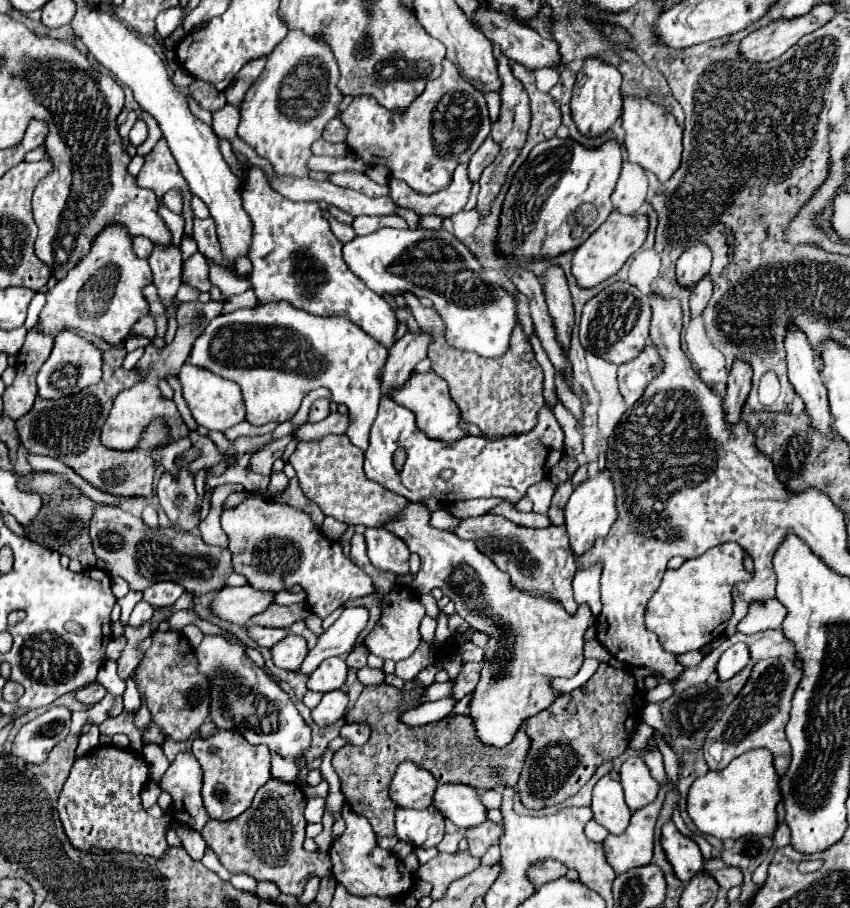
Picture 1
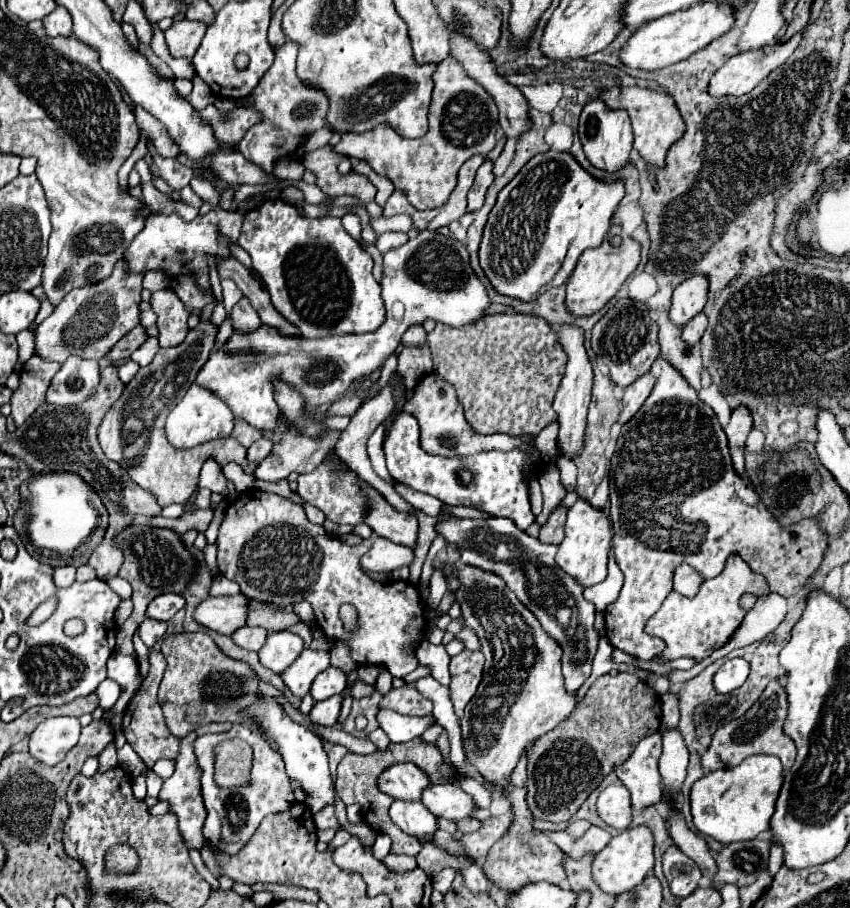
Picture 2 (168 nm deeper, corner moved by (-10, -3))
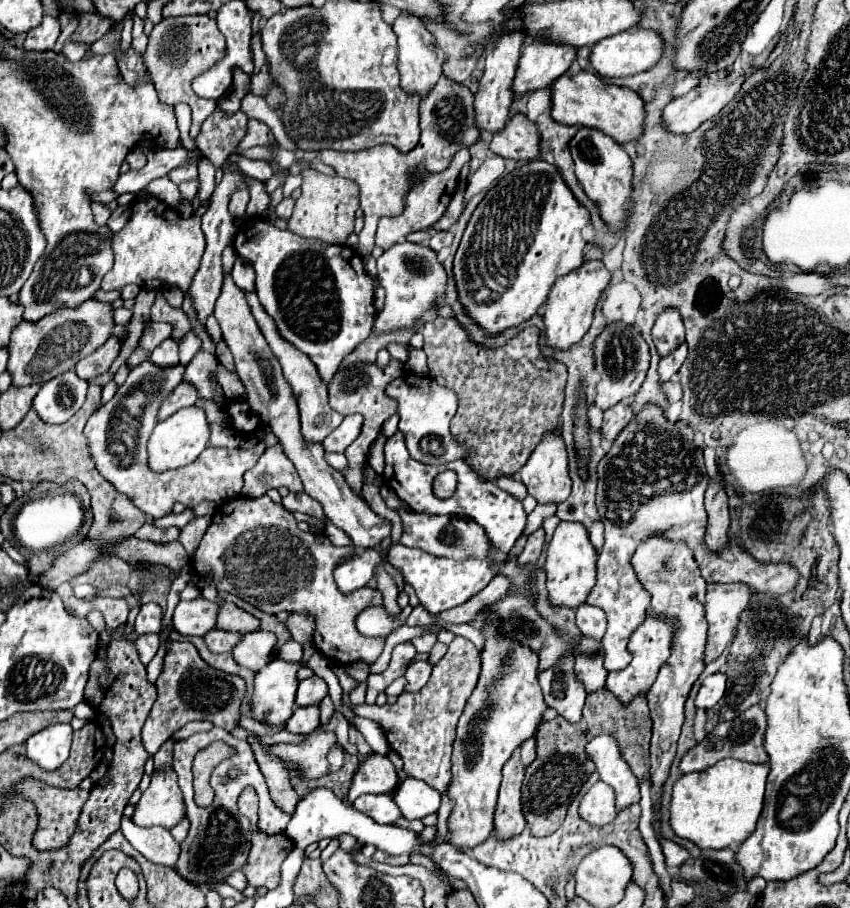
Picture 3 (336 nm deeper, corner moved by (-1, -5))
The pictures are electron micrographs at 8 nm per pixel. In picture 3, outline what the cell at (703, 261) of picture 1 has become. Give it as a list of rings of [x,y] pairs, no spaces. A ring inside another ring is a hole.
[[[668,308],[664,310],[664,314],[658,316],[652,328],[652,340],[660,358],[668,356],[684,342],[684,324],[674,308]]]

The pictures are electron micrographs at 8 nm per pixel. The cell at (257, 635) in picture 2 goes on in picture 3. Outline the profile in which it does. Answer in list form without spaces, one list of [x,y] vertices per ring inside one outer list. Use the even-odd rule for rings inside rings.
[[[212,630],[212,632],[208,632],[208,636],[204,634],[204,642],[206,642],[208,650],[214,654],[230,652],[232,644],[236,644],[238,638],[240,638],[240,634],[232,634],[232,632],[224,632],[224,630]]]

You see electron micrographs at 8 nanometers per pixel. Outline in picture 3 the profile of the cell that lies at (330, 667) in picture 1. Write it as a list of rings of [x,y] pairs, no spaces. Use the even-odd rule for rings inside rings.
[[[310,676],[298,684],[296,704],[298,706],[314,706],[328,694],[328,686],[320,676]]]

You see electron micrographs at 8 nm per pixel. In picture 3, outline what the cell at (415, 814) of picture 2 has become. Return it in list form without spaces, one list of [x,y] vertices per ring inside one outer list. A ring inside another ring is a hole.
[[[388,794],[360,796],[354,802],[354,806],[356,806],[356,810],[370,816],[378,824],[394,824],[400,818],[400,810],[396,810],[396,804],[390,800]]]

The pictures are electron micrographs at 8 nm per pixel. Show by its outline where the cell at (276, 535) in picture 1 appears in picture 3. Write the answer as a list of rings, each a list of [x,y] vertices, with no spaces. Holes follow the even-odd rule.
[[[238,496],[218,508],[210,528],[192,554],[192,568],[202,578],[212,576],[218,592],[236,594],[266,614],[278,614],[282,610],[314,614],[314,646],[328,660],[344,666],[354,660],[372,664],[382,654],[384,640],[368,640],[360,636],[354,620],[364,608],[368,608],[368,604],[382,604],[382,594],[372,588],[360,588],[350,596],[342,596],[332,580],[338,560],[354,552],[356,548],[352,546],[334,546],[326,536],[318,542],[316,534],[302,532],[296,518],[290,512],[284,512],[284,508],[274,504],[268,496]]]

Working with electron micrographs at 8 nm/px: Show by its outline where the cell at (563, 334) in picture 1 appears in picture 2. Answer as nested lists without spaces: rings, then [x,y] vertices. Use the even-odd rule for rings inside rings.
[[[561,324],[557,330],[559,336],[559,344],[567,354],[567,370],[565,376],[561,380],[561,386],[557,390],[555,402],[553,402],[553,410],[559,416],[559,436],[557,436],[557,444],[561,446],[561,454],[575,458],[581,452],[583,446],[583,434],[585,434],[585,426],[587,426],[587,406],[591,400],[591,386],[593,386],[593,368],[585,350],[585,340],[583,340],[583,330],[577,328],[575,324]]]

